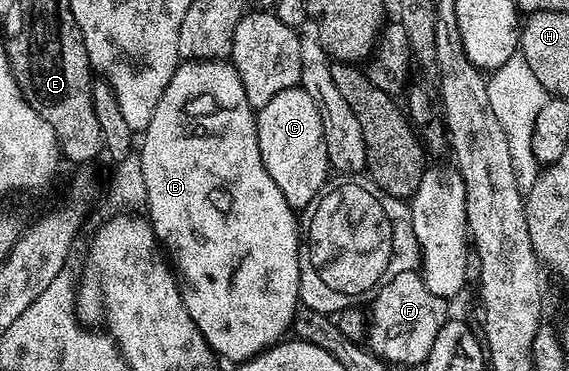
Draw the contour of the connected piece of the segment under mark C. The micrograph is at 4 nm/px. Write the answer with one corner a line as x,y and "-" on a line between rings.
299,85
291,89
283,89
283,93
275,93
275,97
267,101
267,105
260,107
256,116
259,153
263,157
263,165
267,165
267,173
271,173
271,179
279,185
279,189
283,189
283,195
294,209
310,206
313,198
325,186
331,175
323,121
311,93
307,93

